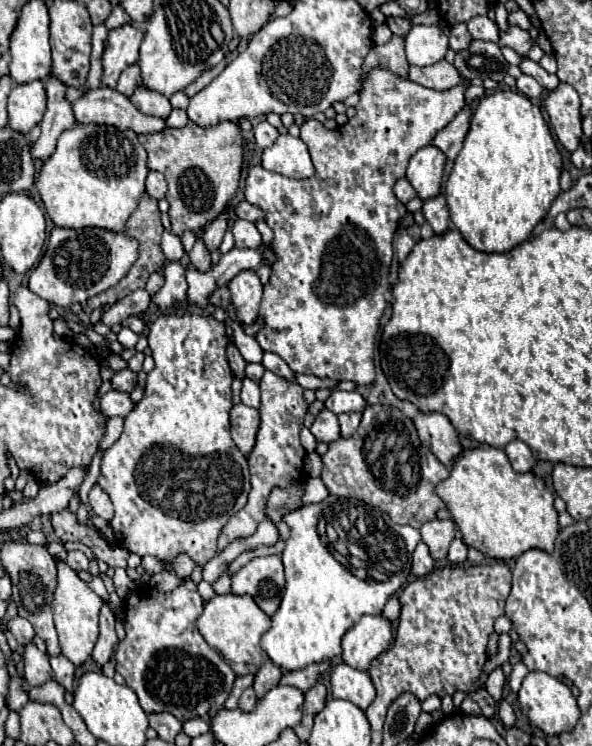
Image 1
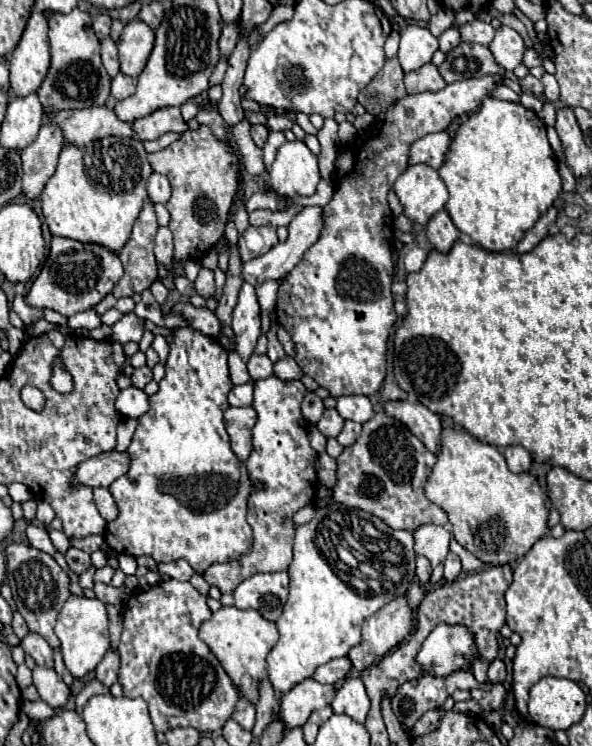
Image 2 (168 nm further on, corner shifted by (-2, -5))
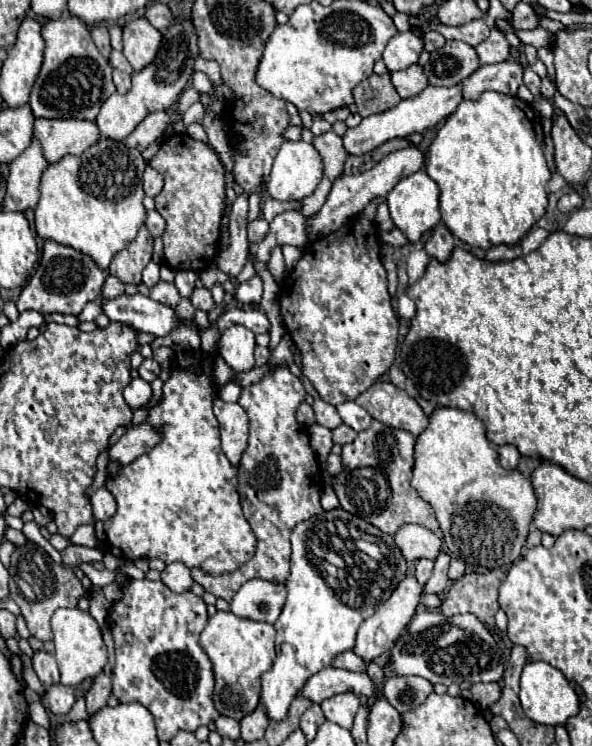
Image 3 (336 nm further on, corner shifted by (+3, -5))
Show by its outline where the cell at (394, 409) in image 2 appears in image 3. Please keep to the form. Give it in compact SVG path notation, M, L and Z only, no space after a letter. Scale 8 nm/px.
M375 382L355 402L375 420L391 428L407 430L413 436L419 436L419 432L423 432L423 428L429 424L429 416L425 416L417 400L389 382Z

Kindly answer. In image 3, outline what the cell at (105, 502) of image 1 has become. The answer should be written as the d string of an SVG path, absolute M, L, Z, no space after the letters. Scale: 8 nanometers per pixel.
M105 486L91 494L91 506L95 520L109 520L115 514L115 498Z

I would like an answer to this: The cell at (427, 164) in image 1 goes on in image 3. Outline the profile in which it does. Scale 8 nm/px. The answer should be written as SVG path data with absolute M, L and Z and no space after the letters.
M419 170L411 176L405 176L395 184L395 188L387 194L387 206L391 210L391 218L399 230L409 238L409 242L417 242L425 232L433 230L435 224L441 220L439 214L439 186L435 180L427 176L425 170Z

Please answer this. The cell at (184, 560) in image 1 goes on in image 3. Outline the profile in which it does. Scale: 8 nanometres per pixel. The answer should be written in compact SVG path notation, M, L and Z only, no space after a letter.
M173 562L167 564L167 568L161 572L161 580L167 588L171 588L173 592L185 592L191 588L193 578L189 574L189 568L183 562Z

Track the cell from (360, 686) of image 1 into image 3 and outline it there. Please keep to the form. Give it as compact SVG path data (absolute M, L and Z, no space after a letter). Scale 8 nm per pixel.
M343 692L329 700L323 700L321 708L323 708L327 720L331 720L343 728L351 728L353 718L359 708L359 696L355 696L355 692Z

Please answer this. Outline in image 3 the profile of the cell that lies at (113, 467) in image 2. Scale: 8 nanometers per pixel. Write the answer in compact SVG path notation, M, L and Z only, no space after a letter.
M139 424L137 428L129 428L119 438L119 442L109 448L109 462L127 466L135 462L139 456L147 454L159 440L161 436L149 424Z

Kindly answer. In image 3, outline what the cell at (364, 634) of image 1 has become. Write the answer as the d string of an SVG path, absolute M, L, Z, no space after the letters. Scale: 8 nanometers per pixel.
M413 576L405 578L405 580L395 588L395 592L391 594L391 598L389 598L387 602L383 602L383 604L377 608L377 612L375 612L373 616L369 616L369 618L361 624L361 628L359 628L359 632L357 632L357 644L355 644L353 652L369 664L369 662L373 662L375 658L379 658L381 654L385 654L387 650L391 650L393 644L395 644L395 640L401 636L401 632L403 632L403 630L407 628L407 624L411 622L411 618L413 618L413 614L415 614L415 608L417 608L417 604L419 604L419 594L421 594L421 590L423 590L421 584L419 584Z

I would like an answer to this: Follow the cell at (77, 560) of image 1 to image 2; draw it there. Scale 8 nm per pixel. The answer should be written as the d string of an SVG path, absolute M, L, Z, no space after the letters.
M70 548L70 550L66 552L66 562L68 562L70 570L76 572L76 574L82 574L82 572L86 572L86 570L92 566L92 564L90 564L90 556L88 556L86 552L78 550L78 548Z

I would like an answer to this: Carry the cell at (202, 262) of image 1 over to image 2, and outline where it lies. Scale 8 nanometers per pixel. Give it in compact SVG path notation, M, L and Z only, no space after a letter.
M202 268L196 282L194 282L194 286L196 286L196 294L200 294L206 300L212 298L214 296L214 272Z

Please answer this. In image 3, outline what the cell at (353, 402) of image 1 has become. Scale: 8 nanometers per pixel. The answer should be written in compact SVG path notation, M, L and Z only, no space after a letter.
M351 400L339 404L337 406L337 412L343 418L343 422L347 426L351 426L355 432L365 430L371 424L371 420L373 420L365 408L361 408L357 402L351 402Z

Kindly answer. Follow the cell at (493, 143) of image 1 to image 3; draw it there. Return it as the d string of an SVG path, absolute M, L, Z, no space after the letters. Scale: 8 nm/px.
M483 92L481 94L481 98L477 100L477 102L471 102L471 100L463 100L461 104L459 104L459 108L445 120L445 124L443 124L443 128L437 132L437 136L435 136L435 140L431 142L431 146L429 146L429 154L427 154L427 174L439 184L439 188L441 188L441 198L439 198L439 210L441 210L441 220L445 222L445 226L451 230L451 234L453 236L457 236L461 242L465 242L465 244L469 244L471 248L483 248L483 250L489 250L489 248L493 248L493 246L497 246L497 244L507 244L507 246L513 246L513 244L517 244L527 232L529 232L529 228L545 214L545 208L547 208L547 182L549 182L549 178L551 178L551 172L549 172L549 168L547 168L547 162L545 162L545 156L543 156L543 146L541 146L541 142L539 142L539 138L537 138L537 132L535 132L535 122L533 122L533 118L529 120L529 114L523 110L525 106L529 106L529 104L525 104L525 102L521 102L519 98L515 98L515 96L507 96L507 94L499 94L499 92Z

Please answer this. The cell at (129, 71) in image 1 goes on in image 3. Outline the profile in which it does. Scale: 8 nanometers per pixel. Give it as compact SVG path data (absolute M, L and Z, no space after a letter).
M115 70L115 72L113 72L113 82L115 82L117 90L123 94L123 92L127 92L127 90L131 88L131 74Z

